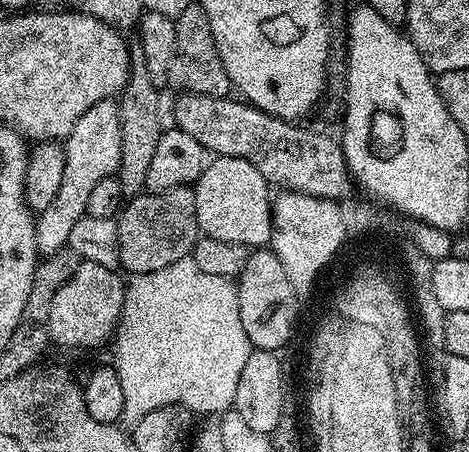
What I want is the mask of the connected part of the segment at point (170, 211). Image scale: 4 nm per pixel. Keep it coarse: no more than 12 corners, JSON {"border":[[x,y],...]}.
{"border":[[190,186],[128,199],[117,216],[131,275],[188,258],[201,237]]}

